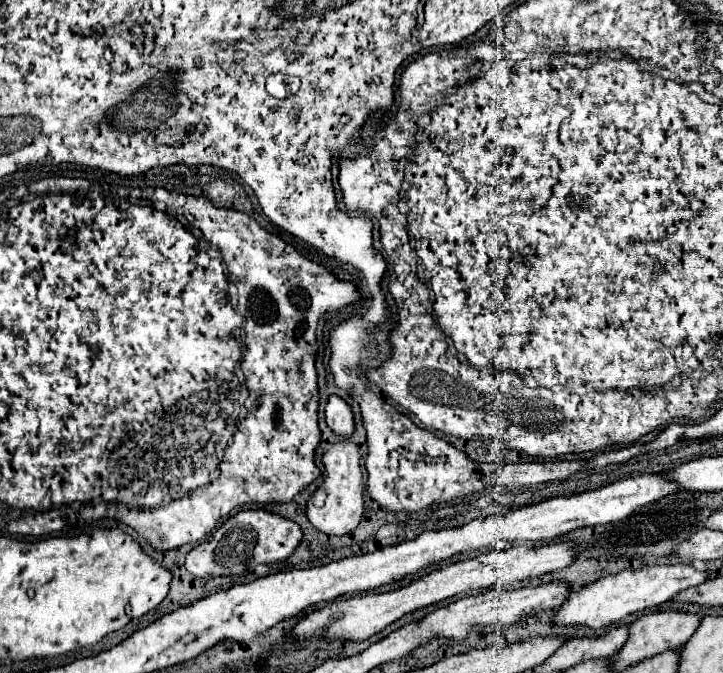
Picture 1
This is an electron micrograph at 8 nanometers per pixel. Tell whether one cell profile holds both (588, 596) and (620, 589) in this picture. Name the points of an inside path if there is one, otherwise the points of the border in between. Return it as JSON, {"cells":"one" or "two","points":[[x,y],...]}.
{"cells":"one","points":[[604,591]]}

